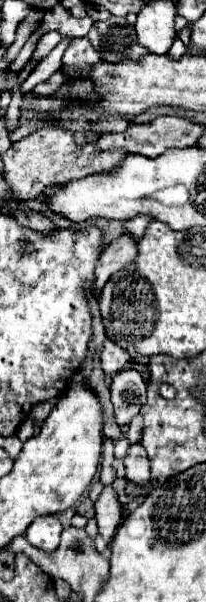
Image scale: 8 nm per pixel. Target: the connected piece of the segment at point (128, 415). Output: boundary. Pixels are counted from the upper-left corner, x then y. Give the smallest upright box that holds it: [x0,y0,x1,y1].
[109,369,147,425]

